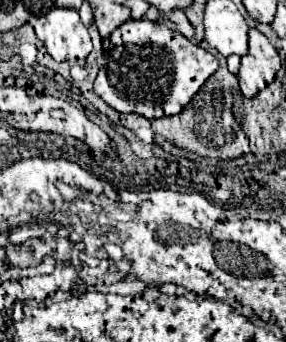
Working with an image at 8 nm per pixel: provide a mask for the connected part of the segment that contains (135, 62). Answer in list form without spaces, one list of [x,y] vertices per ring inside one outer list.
[[[129,19],[117,27],[107,41],[105,65],[95,77],[95,93],[119,113],[159,119],[181,113],[217,67],[219,63],[209,51],[171,31],[167,25],[147,19]]]

